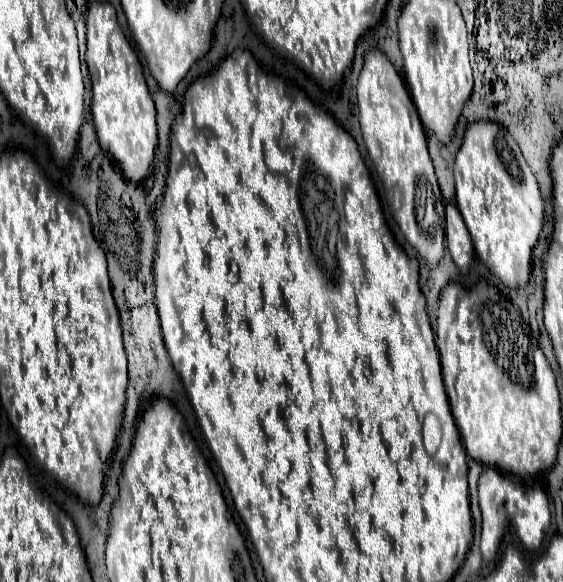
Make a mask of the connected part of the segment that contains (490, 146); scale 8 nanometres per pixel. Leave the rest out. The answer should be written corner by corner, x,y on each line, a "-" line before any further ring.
494,121
472,123
456,153
454,179
456,207
472,235
478,259
506,287
524,287
532,271
532,249
544,227
544,201
520,147
510,133

